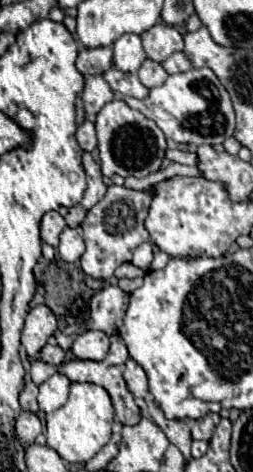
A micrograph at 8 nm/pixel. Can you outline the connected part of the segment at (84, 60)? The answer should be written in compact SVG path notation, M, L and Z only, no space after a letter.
M81 48L77 58L77 70L87 74L103 74L113 66L113 50L111 48Z

